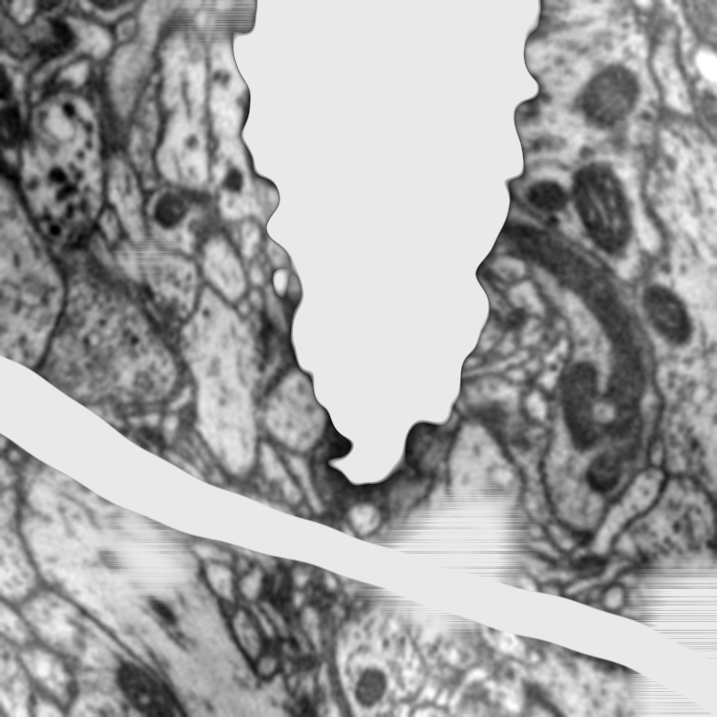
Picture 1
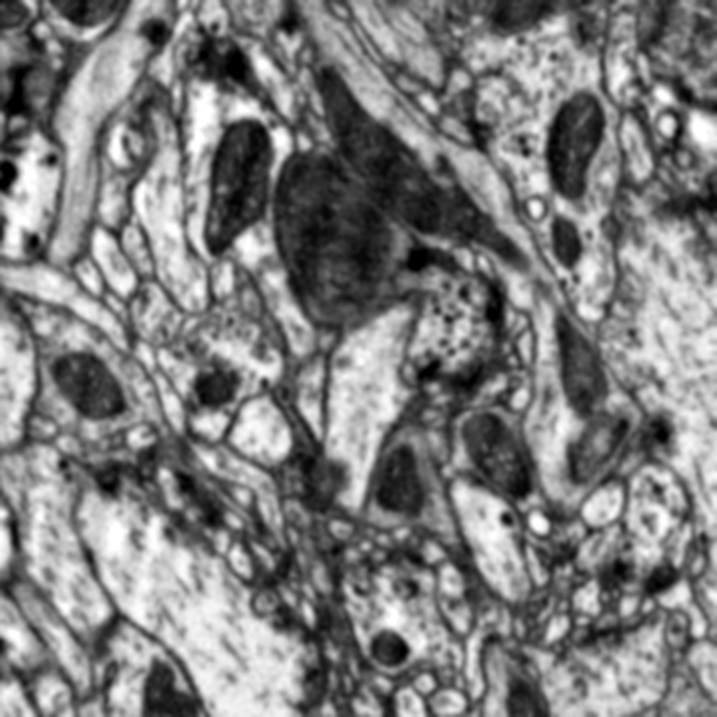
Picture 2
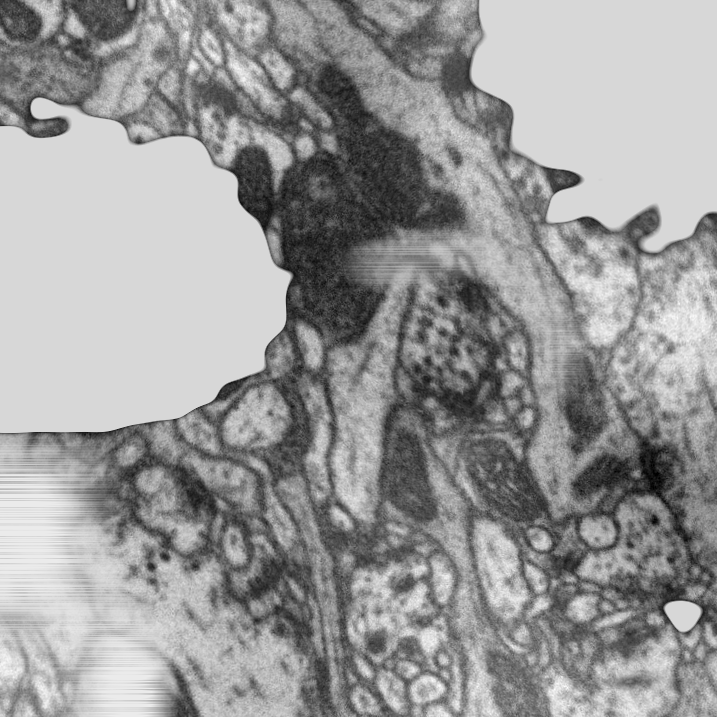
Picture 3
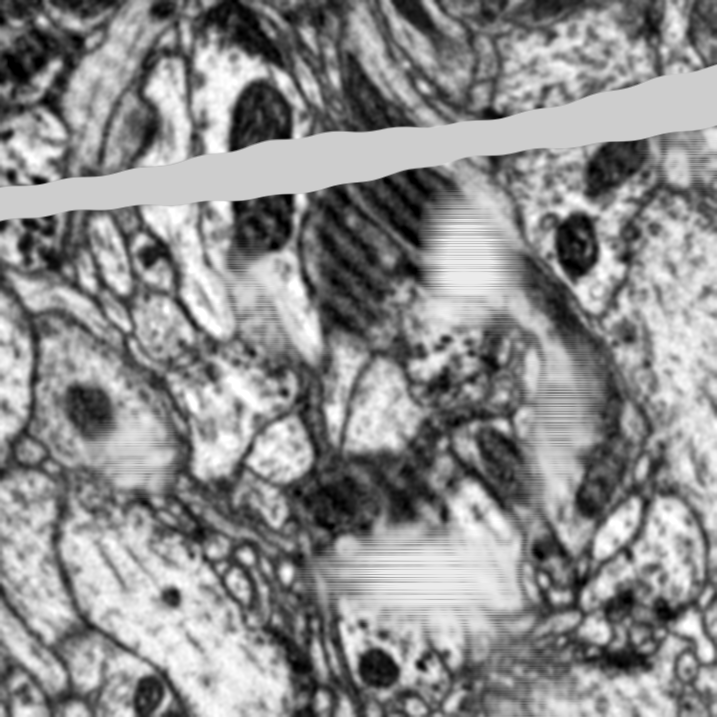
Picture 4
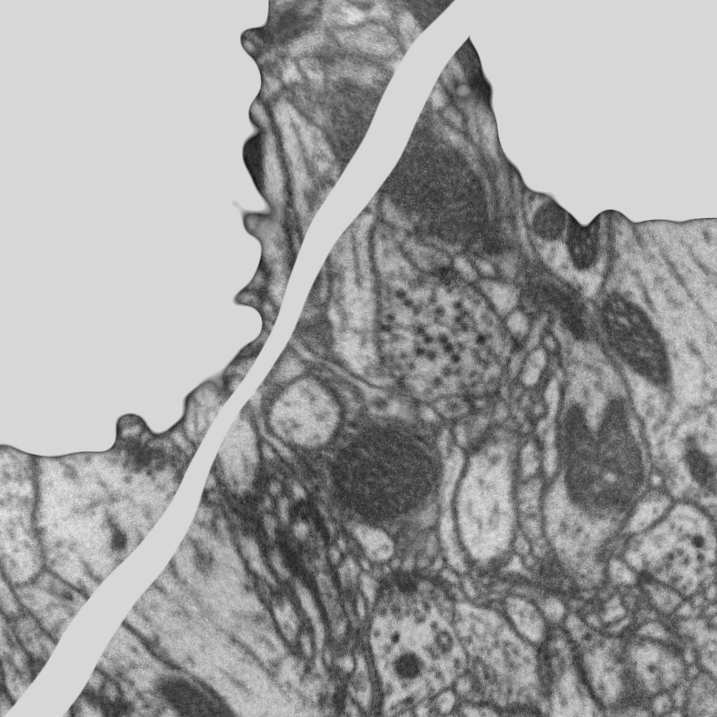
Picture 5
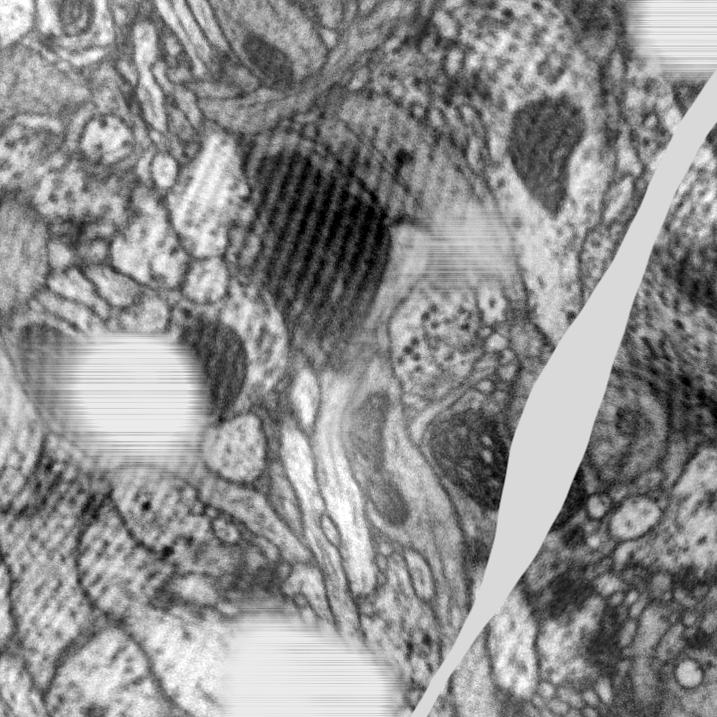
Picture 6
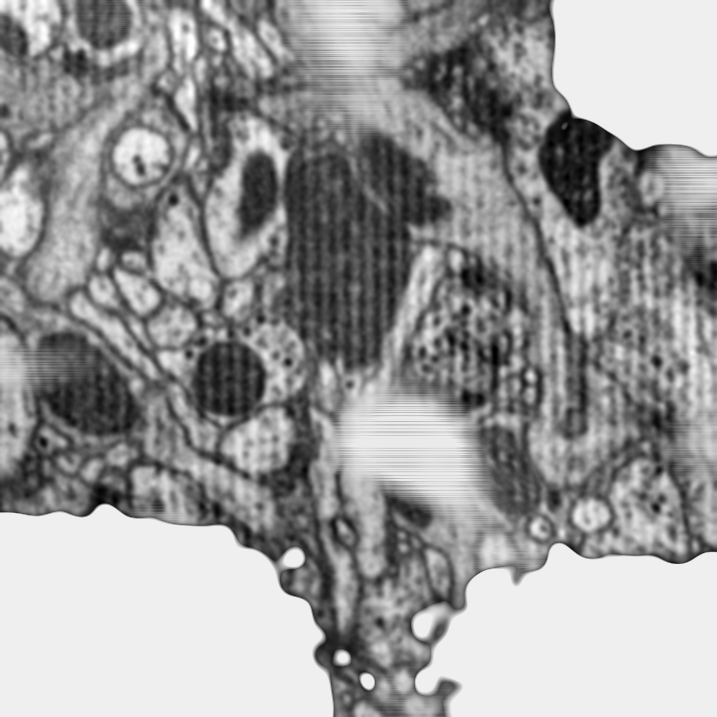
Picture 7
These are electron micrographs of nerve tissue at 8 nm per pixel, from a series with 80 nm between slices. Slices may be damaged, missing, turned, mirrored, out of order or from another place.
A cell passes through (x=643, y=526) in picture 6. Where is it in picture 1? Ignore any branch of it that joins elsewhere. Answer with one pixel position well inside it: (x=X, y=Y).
(x=644, y=490)

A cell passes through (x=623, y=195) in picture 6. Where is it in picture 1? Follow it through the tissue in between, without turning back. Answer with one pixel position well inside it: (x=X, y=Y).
(x=671, y=79)

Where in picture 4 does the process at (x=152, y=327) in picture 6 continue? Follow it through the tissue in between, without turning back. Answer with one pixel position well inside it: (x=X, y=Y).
(x=163, y=328)

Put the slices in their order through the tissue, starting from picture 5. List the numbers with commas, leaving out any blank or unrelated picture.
5, 1, 4, 2, 3, 7, 6

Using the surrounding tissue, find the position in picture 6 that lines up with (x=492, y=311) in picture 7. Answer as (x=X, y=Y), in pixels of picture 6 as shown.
(x=468, y=305)

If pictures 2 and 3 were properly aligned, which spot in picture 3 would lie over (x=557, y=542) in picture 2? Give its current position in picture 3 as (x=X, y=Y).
(x=559, y=558)

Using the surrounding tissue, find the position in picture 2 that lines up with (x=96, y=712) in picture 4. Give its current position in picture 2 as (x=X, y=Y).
(x=113, y=689)

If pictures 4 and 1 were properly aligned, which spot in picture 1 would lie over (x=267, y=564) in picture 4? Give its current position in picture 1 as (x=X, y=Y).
(x=269, y=605)

